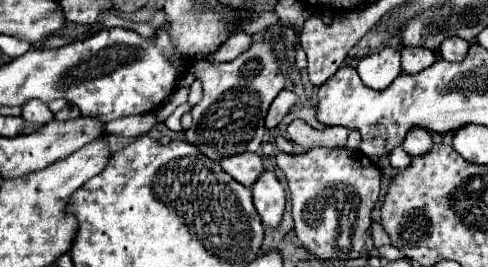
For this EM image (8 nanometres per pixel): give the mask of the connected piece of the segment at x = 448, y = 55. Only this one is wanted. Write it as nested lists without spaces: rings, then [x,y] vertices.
[[[449,37],[441,43],[439,53],[445,61],[461,61],[469,53],[469,43],[461,37]]]

